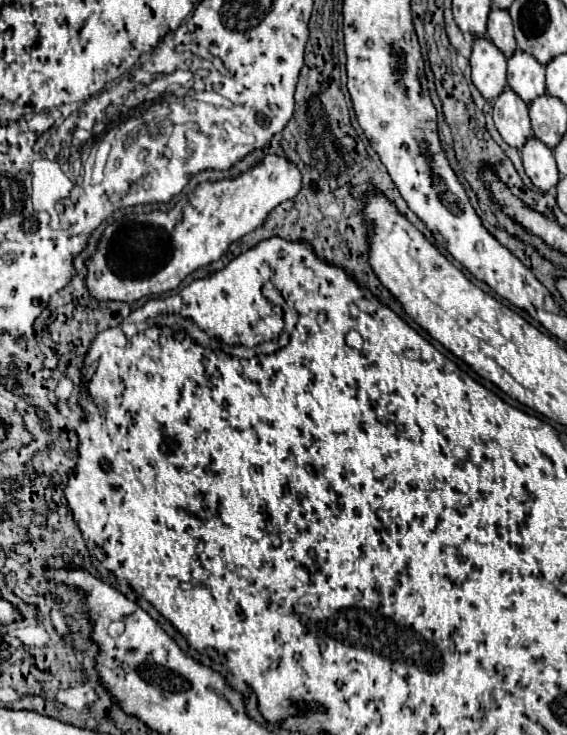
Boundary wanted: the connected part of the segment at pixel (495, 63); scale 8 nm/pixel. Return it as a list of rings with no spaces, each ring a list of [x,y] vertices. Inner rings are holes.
[[[476,37],[470,55],[472,81],[486,99],[494,99],[506,87],[506,57],[492,39]]]

